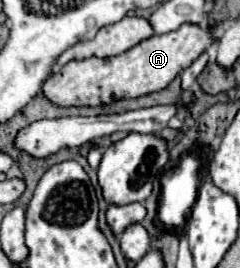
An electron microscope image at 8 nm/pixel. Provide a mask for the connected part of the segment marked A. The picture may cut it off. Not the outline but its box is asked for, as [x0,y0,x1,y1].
[43,24,211,106]

